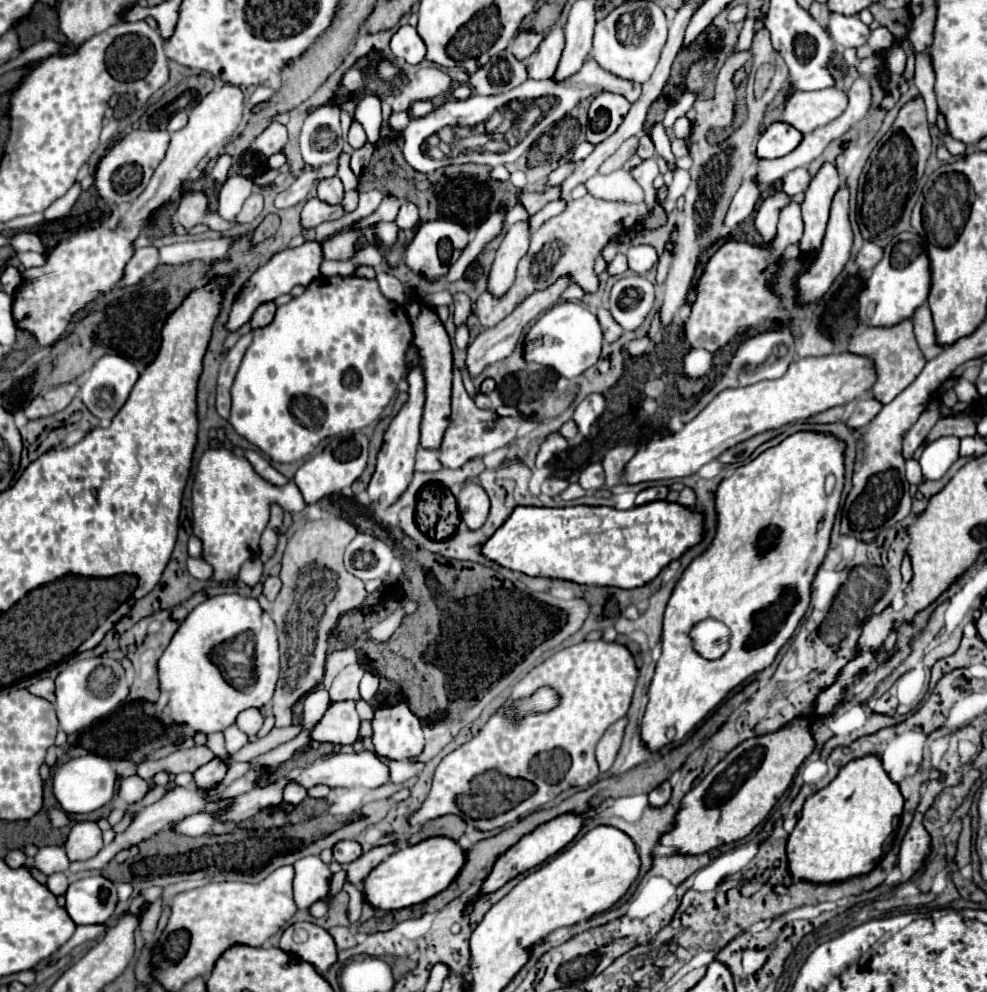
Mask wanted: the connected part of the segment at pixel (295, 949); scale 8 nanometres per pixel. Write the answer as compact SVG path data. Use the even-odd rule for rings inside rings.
M293 923L283 931L279 947L315 965L319 973L327 973L329 967L337 961L333 937L315 923Z

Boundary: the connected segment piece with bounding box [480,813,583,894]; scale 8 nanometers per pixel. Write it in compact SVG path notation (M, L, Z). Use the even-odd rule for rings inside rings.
M559 815L543 825L539 825L535 831L527 833L525 837L521 837L511 849L507 849L499 859L497 863L493 865L493 871L489 873L489 877L483 881L480 894L493 893L497 891L499 887L503 887L507 881L511 881L513 877L517 877L519 873L525 873L525 871L531 871L535 867L539 867L543 861L547 861L549 857L553 857L557 851L561 851L569 841L573 841L573 837L577 835L577 831L581 829L583 825L583 819L579 815Z

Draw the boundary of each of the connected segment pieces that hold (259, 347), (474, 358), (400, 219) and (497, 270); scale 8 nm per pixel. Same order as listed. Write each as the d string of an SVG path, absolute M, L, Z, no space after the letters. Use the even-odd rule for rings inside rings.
M351 275L351 277L317 277L305 289L303 295L293 297L287 305L277 307L275 319L267 327L253 331L253 343L249 345L249 349L247 349L243 361L241 361L241 367L237 371L237 377L235 377L235 383L233 383L233 389L231 389L233 405L231 405L229 423L241 437L245 437L257 449L261 449L261 453L265 453L269 459L273 459L277 463L299 461L299 459L311 455L313 449L323 439L327 439L331 435L337 435L337 433L343 433L343 431L363 429L363 427L371 425L381 415L381 411L391 401L391 397L393 397L393 393L397 389L397 383L399 383L399 379L403 375L405 353L407 353L411 341L413 341L413 329L411 329L411 323L407 319L405 307L385 299L383 293L379 291L379 285L377 285L375 279L365 279L365 277L355 277L355 275Z
M567 277L557 279L557 283L553 283L551 287L543 289L543 291L537 291L537 293L533 293L531 297L527 297L527 299L525 299L509 317L505 317L501 323L497 323L497 325L491 327L491 329L481 331L481 333L475 337L475 341L467 347L465 367L467 367L469 377L475 379L487 365L497 363L497 361L509 357L509 355L515 351L515 347L517 347L517 343L519 343L519 339L521 339L521 333L523 333L525 325L527 325L533 317L537 317L541 311L547 311L549 307L553 307L553 305L559 301L559 295L567 289L567 285L569 285L569 279L567 279Z
M403 203L399 209L399 215L395 219L395 223L399 225L399 229L415 229L415 225L419 223L419 213L417 207L413 203Z
M521 221L521 223L515 223L513 227L509 227L509 231L505 233L505 237L497 249L493 267L487 277L487 291L493 297L503 297L507 293L507 289L511 289L511 285L515 281L517 263L527 253L527 249L529 249L527 221Z

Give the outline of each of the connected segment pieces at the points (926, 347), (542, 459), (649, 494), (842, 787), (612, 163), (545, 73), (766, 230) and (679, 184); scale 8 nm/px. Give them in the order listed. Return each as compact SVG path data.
M921 305L915 315L913 315L913 323L915 323L915 337L917 343L925 355L925 359L933 359L937 357L943 347L935 345L935 327L933 327L933 319L931 319L931 311L927 305Z
M553 433L545 439L545 443L541 445L539 449L539 455L537 455L537 467L545 467L547 465L547 459L549 459L549 453L555 453L555 451L561 451L561 445L563 445L563 437L559 433Z
M653 485L653 487L647 487L643 491L637 493L635 497L635 505L645 505L645 503L651 503L651 501L661 501L665 499L669 493L669 487L665 485Z
M877 755L847 763L825 789L811 795L803 805L801 819L787 839L791 877L811 883L831 883L873 871L893 847L901 811L901 791L883 771Z
M639 135L629 137L607 161L603 161L603 165L599 167L599 173L611 173L615 169L621 169L623 163L637 151L637 145L639 145Z
M553 27L547 33L547 37L541 41L537 51L525 61L529 77L531 79L553 79L561 51L563 51L563 45L565 45L563 29Z
M777 191L771 197L767 197L761 203L761 207L757 209L755 227L761 233L761 237L763 237L765 243L771 243L775 239L775 233L777 233L777 217L779 217L781 207L787 205L787 203L789 203L789 197L783 191Z
M679 169L676 171L672 183L668 186L668 195L663 205L666 214L670 214L674 210L678 198L684 195L690 181L687 170Z

